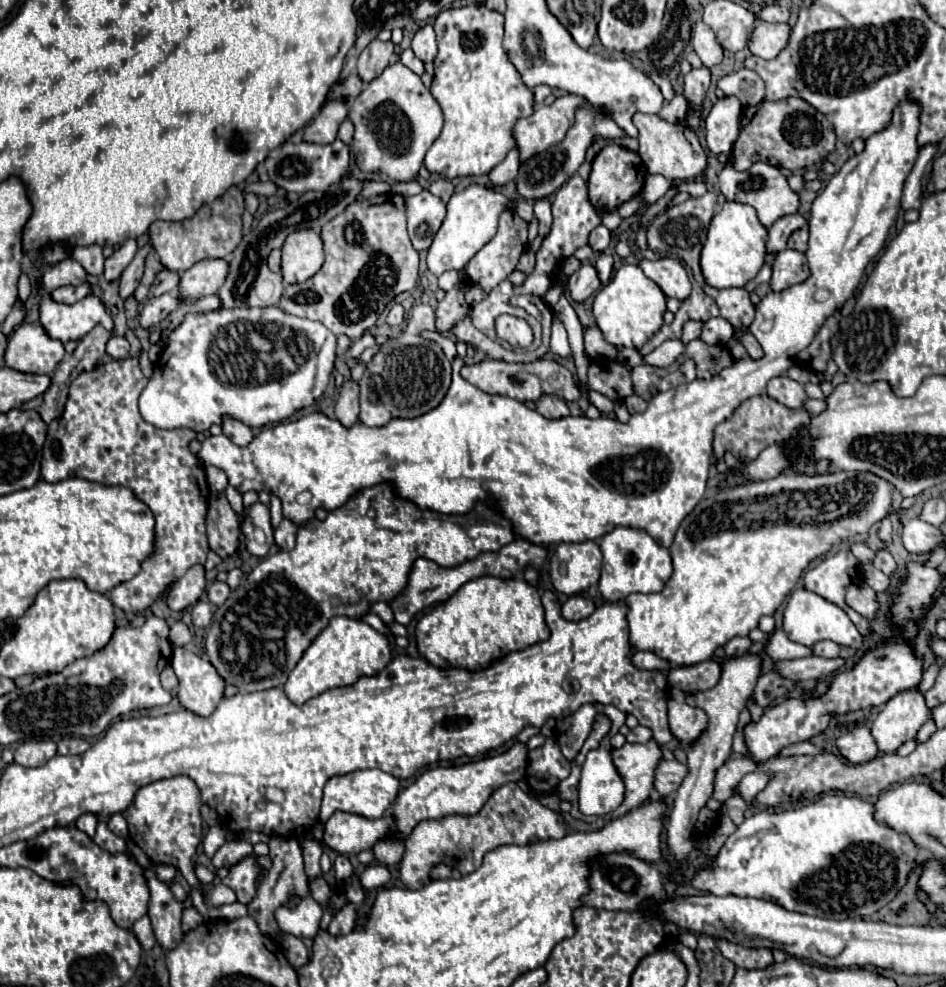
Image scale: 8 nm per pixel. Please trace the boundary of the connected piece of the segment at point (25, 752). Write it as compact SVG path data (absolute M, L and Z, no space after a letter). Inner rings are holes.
M22 742L14 752L14 762L24 768L44 766L56 754L54 742Z

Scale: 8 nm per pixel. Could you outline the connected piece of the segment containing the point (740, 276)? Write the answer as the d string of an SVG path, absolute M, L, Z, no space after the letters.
M726 202L722 210L712 218L708 228L708 238L702 248L700 268L706 284L712 288L744 288L764 266L768 232L760 224L756 210L748 204Z

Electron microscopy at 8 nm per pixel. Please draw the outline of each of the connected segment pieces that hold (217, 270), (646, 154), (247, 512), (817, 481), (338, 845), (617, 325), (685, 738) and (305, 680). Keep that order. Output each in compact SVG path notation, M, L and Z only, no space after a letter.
M202 260L190 270L180 274L180 302L198 300L216 294L228 274L228 262L224 260Z
M634 114L634 124L640 132L638 154L646 162L648 174L662 174L668 180L696 180L706 174L708 158L702 150L696 132L686 124L668 124L656 114Z
M256 502L242 512L242 532L244 532L244 544L246 550L252 556L264 558L274 544L274 530L270 524L270 508L262 502Z
M832 472L832 474L824 474L824 476L804 476L804 474L780 474L772 480L764 480L764 482L748 482L742 486L734 486L734 488L726 488L714 496L704 498L680 524L674 544L670 546L670 556L674 562L674 574L672 578L666 582L664 590L658 594L630 594L626 598L626 606L628 606L628 626L630 626L630 646L634 650L642 650L642 652L656 652L656 656L660 656L662 660L670 662L672 666L692 666L704 660L710 660L712 654L716 652L716 648L724 646L728 640L732 640L734 636L748 636L748 632L752 628L758 626L760 616L764 614L774 614L776 608L784 602L786 594L796 586L800 574L808 568L808 564L812 560L816 560L818 556L826 554L834 544L840 544L846 538L852 538L856 534L868 532L868 528L876 522L880 522L882 518L886 518L890 514L892 508L892 486L870 474L870 472Z
M336 812L324 824L322 842L338 854L358 854L372 848L378 840L392 836L392 816L370 820L348 812Z
M624 264L612 280L596 294L592 306L596 326L604 334L604 340L616 348L640 348L644 346L662 326L662 316L666 312L666 296L662 290L644 276L640 266Z
M670 688L668 692L668 722L674 738L682 746L696 742L696 738L708 728L708 716L704 710L688 706L684 702L684 692L678 688Z
M336 616L330 626L312 642L312 646L304 652L302 660L292 670L284 692L292 704L304 704L306 700L320 696L328 690L340 686L352 686L362 676L372 676L384 670L390 662L390 646L386 636L376 632L372 626L360 620Z

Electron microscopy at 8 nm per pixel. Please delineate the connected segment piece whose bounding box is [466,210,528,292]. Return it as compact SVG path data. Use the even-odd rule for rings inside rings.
M504 210L500 214L500 226L498 226L496 236L482 250L478 250L474 258L468 262L466 266L468 278L474 284L482 286L486 292L490 292L494 286L508 280L508 276L514 272L520 254L526 250L526 244L528 244L528 222L522 220L514 210Z

